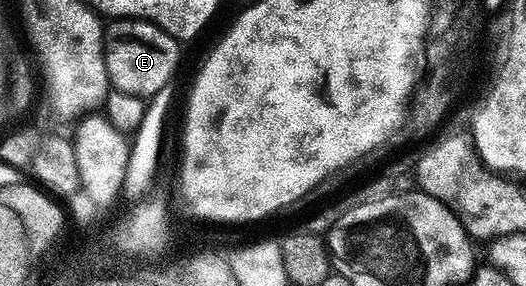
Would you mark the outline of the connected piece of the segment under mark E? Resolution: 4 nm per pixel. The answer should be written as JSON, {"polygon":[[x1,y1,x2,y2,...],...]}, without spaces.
{"polygon":[[118,18,115,19,104,32,104,59,108,81,115,89,130,96,148,100,158,95,159,89,169,85,180,66,181,43,165,32,160,26,146,22,143,18]]}

